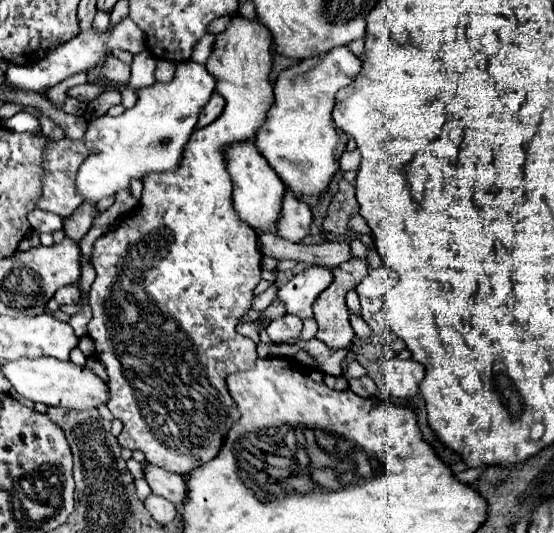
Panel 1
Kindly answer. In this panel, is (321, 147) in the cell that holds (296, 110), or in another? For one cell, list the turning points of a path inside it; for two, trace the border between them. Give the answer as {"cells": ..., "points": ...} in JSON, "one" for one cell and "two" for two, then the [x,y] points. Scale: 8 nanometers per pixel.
{"cells":"one","points":[[303,132]]}

